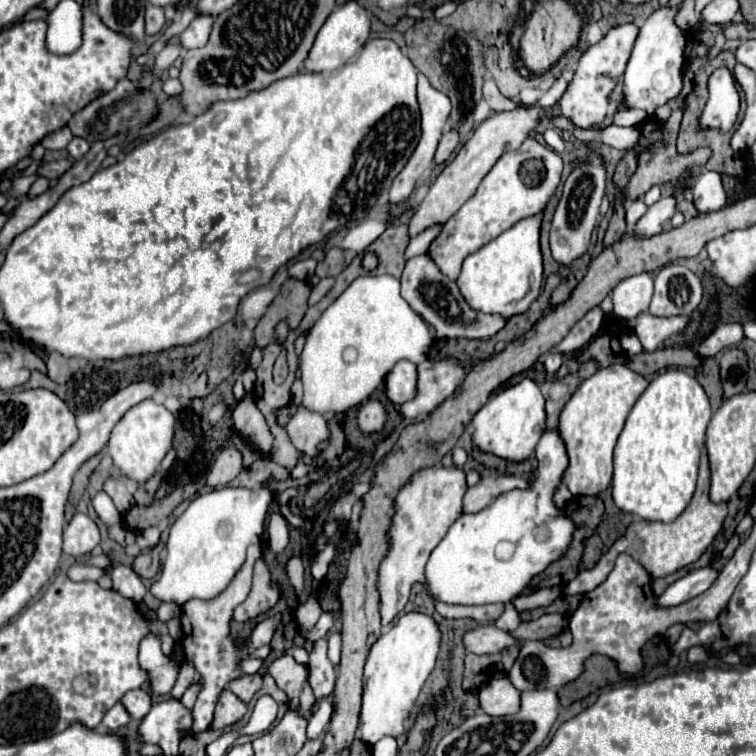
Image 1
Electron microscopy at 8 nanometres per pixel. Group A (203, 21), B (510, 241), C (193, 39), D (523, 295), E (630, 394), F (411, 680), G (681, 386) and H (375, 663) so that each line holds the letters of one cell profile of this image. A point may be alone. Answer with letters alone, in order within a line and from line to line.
A C
B D
E
F H
G

